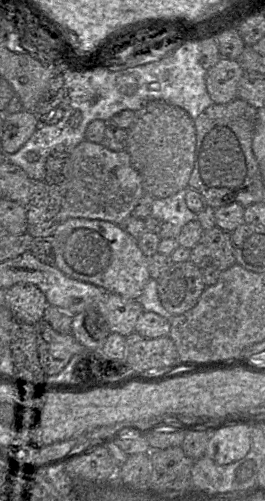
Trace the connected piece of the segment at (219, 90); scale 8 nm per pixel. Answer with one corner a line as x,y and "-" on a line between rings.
221,57
207,70
207,91
217,104
228,103
238,97
238,85
246,71
237,60

